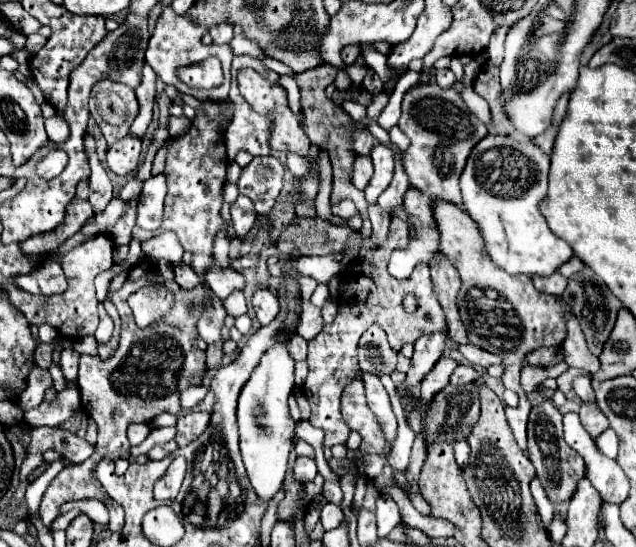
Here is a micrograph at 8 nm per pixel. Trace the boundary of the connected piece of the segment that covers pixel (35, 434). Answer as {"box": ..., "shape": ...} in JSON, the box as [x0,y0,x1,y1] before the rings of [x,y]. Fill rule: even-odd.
{"box":[22,427,96,477],"shape":[[[34,427],[30,431],[28,457],[22,465],[22,477],[28,477],[44,461],[42,453],[48,449],[62,453],[72,463],[82,463],[88,453],[94,453],[96,447],[88,445],[84,439],[62,427]]]}

